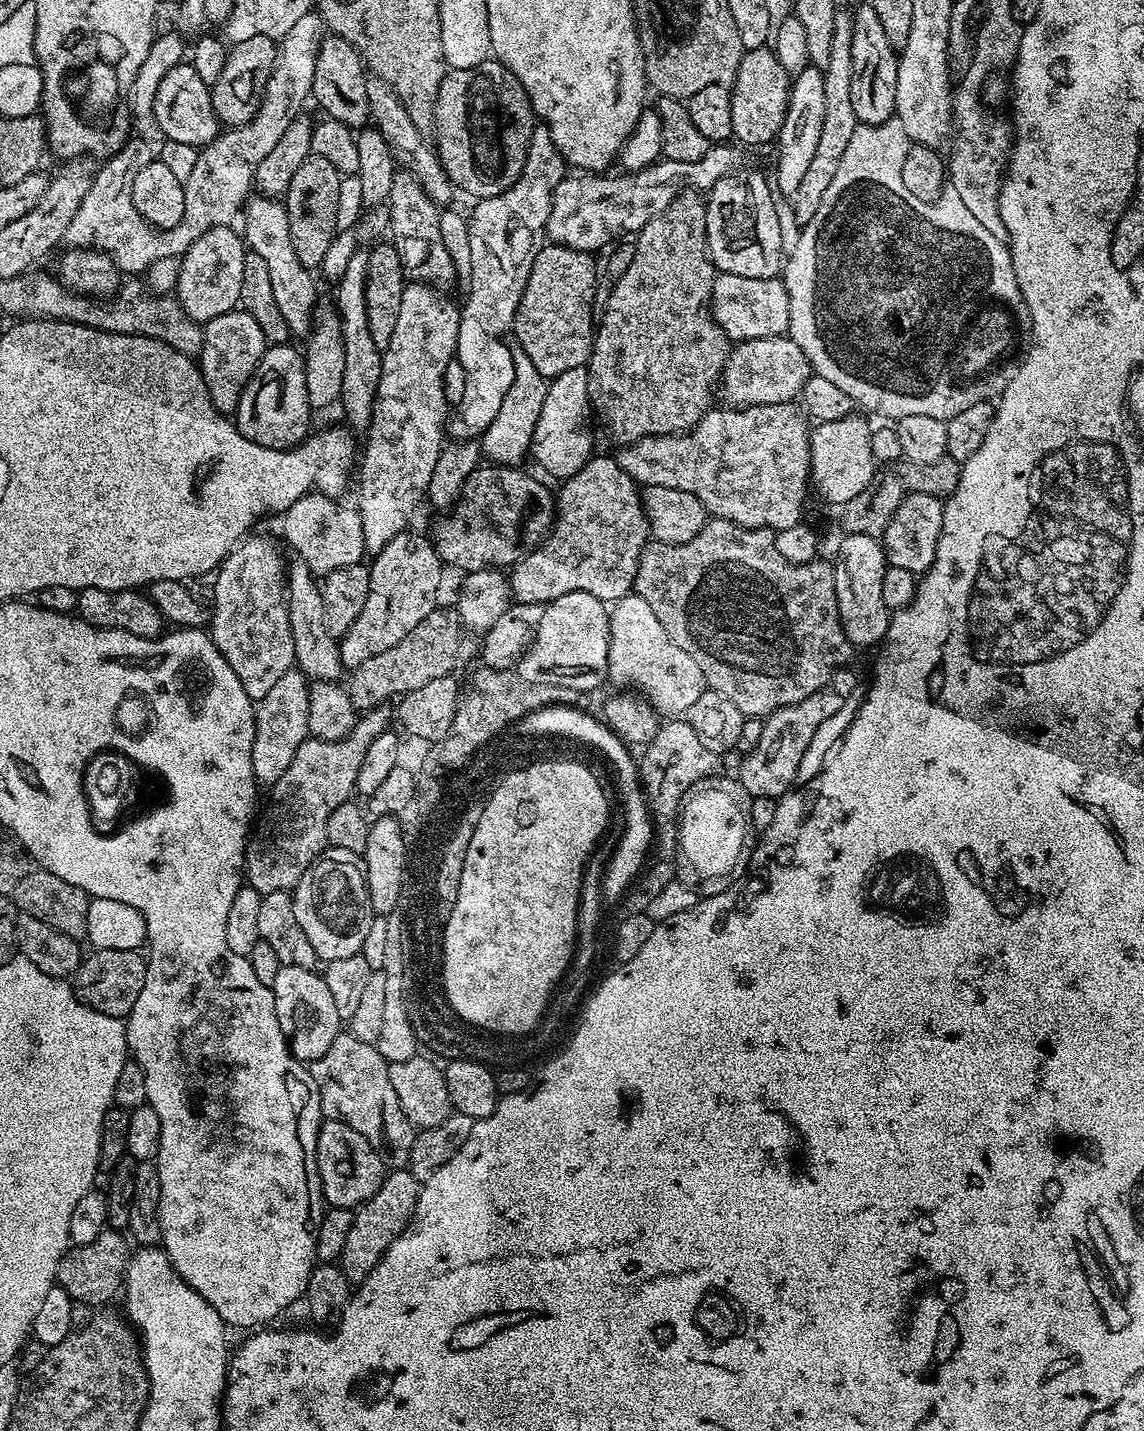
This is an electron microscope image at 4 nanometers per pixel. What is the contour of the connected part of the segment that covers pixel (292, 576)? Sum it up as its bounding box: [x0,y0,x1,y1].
[286,558,346,682]

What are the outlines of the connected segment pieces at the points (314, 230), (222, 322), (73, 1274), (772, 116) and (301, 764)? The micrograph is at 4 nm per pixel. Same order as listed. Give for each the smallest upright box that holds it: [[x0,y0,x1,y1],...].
[[282,154,340,270],[198,310,266,413],[56,1230,130,1305],[730,47,790,144],[243,707,393,896]]

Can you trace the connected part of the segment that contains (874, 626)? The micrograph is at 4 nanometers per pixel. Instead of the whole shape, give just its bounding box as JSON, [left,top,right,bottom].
[834,534,890,649]

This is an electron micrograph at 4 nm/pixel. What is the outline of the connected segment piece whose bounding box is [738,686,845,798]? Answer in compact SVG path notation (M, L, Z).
M825 686L820 691L802 698L802 702L791 704L773 712L764 720L764 733L753 752L747 753L740 764L738 779L740 784L753 796L770 796L779 798L796 784L796 775L802 756L816 733L818 726L826 718L838 712L843 706L845 693L833 686Z

